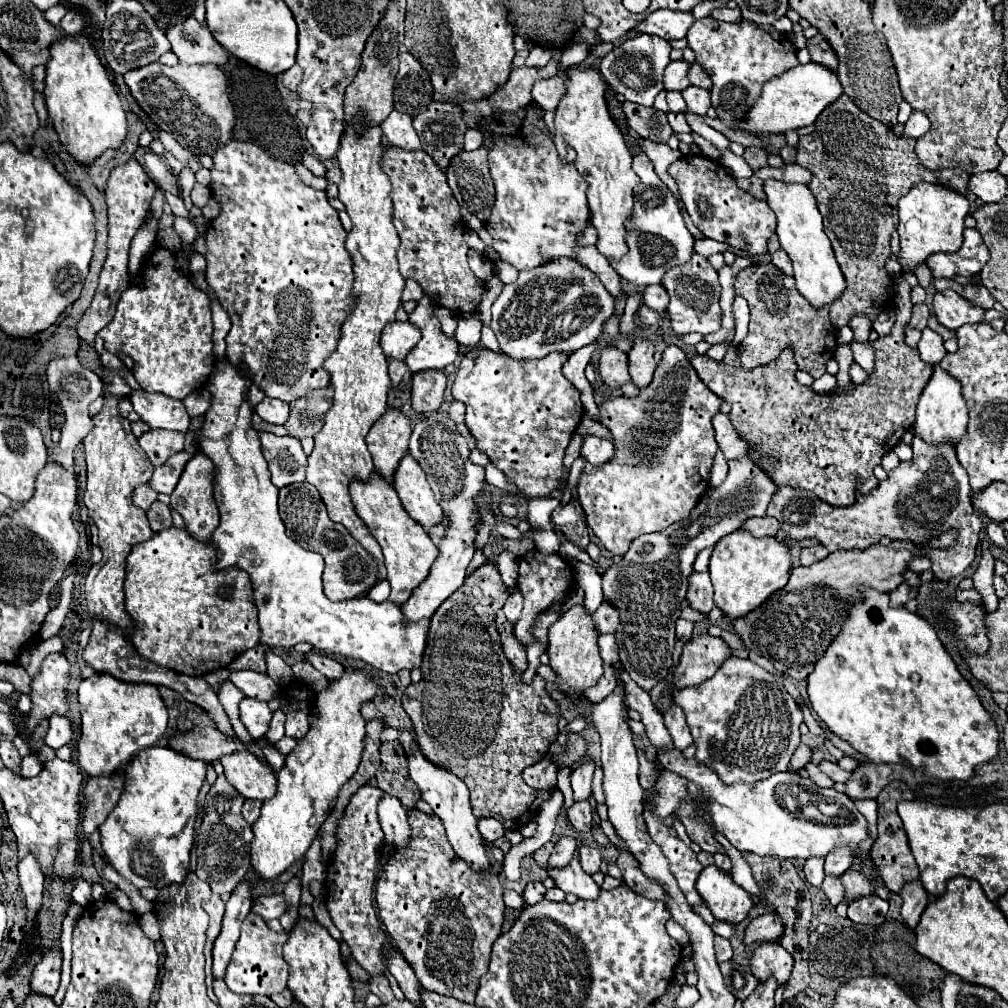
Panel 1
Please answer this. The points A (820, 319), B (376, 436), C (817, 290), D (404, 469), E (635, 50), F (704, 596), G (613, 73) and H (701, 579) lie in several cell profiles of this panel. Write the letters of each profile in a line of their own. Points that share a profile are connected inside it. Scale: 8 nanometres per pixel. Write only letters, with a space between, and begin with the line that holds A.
A
B
C
D
E G
F H

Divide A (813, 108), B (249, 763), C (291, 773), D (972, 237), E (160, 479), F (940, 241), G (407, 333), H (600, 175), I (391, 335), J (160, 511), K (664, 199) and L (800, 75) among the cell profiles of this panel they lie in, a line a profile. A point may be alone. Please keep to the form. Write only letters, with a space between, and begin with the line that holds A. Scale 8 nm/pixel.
A L
B
C
D
E
F
G I
H
J
K

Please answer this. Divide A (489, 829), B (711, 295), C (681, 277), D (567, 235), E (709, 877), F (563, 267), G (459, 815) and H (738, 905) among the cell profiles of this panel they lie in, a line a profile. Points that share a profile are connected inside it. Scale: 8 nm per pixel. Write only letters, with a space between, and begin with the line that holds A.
A
B C
D
E H
F
G

